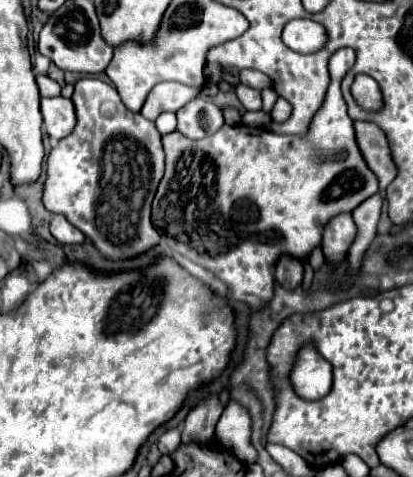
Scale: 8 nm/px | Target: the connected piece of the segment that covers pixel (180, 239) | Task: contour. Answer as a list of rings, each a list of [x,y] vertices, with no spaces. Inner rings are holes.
[[[340,49],[332,55],[330,59],[330,87],[328,87],[328,93],[326,93],[326,101],[324,101],[324,107],[322,111],[318,111],[312,119],[312,127],[308,131],[308,135],[304,137],[298,137],[298,135],[278,135],[274,131],[268,131],[268,129],[252,129],[252,127],[244,127],[244,125],[222,125],[216,135],[210,135],[210,137],[204,137],[204,139],[188,139],[184,137],[180,131],[172,131],[172,133],[166,133],[162,135],[162,145],[164,145],[164,151],[166,151],[166,173],[158,185],[158,191],[156,191],[156,197],[154,197],[154,203],[152,203],[152,223],[156,227],[156,231],[160,235],[166,237],[166,243],[170,245],[170,249],[174,249],[176,253],[188,257],[190,261],[214,271],[224,283],[228,283],[230,289],[234,291],[246,291],[246,293],[254,293],[262,299],[262,305],[268,303],[272,299],[272,287],[274,287],[274,275],[272,275],[272,269],[270,265],[284,253],[290,253],[298,259],[310,255],[310,251],[314,247],[320,245],[322,241],[322,227],[324,223],[332,217],[332,215],[338,215],[340,211],[352,211],[354,207],[358,207],[364,199],[368,199],[370,195],[374,195],[378,191],[378,179],[376,175],[372,173],[372,169],[366,165],[364,157],[360,155],[360,149],[358,149],[358,143],[356,143],[356,137],[354,137],[354,125],[352,119],[348,117],[347,104],[340,93],[340,81],[344,79],[344,75],[352,69],[354,65],[354,51],[352,49]],[[340,149],[346,149],[348,151],[348,157],[344,161],[332,161],[332,155]]]

